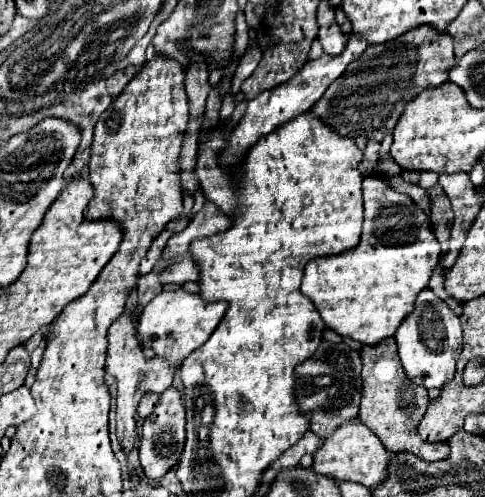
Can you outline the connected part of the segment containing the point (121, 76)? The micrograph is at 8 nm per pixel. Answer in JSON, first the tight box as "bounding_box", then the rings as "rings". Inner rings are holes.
{"bounding_box":[107,66,137,98],"rings":[[[129,66],[129,68],[125,68],[125,70],[117,72],[117,74],[113,74],[113,76],[107,80],[109,94],[111,94],[113,98],[117,98],[117,96],[123,92],[123,88],[127,86],[127,82],[129,82],[135,74],[137,74],[137,68],[135,68],[135,66]]]}

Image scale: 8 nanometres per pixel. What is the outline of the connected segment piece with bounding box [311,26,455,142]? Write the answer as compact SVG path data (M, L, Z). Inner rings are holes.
M419 26L397 40L391 40L387 44L375 44L367 46L363 56L359 60L353 60L341 78L337 78L325 94L313 104L311 114L317 116L323 124L327 124L331 130L335 130L339 136L357 138L363 136L367 140L381 142L387 134L393 132L399 116L403 114L405 106L419 96L419 92L427 88L437 88L439 84L445 84L449 80L449 70L455 66L455 54L453 54L453 40L449 34L439 34L431 26Z

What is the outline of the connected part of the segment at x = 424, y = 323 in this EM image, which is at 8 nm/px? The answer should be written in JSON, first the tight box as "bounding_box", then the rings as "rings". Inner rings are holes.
{"bounding_box":[395,288,463,388],"rings":[[[429,288],[417,296],[415,312],[411,312],[411,316],[403,320],[395,334],[395,340],[403,370],[411,378],[411,382],[425,388],[443,388],[449,380],[453,380],[457,358],[463,348],[461,322],[455,312],[445,302],[441,302]]]}

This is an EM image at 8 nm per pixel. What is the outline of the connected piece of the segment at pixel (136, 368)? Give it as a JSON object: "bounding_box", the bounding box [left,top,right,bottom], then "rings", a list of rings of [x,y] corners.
{"bounding_box":[107,314,179,448],"rings":[[[123,314],[111,328],[109,328],[109,350],[107,350],[107,372],[113,374],[117,378],[119,384],[119,396],[121,400],[117,400],[117,436],[121,446],[129,448],[137,442],[137,426],[135,426],[135,412],[137,406],[143,398],[143,394],[161,394],[165,388],[169,388],[175,370],[179,368],[179,364],[167,364],[167,360],[161,358],[151,358],[145,360],[143,350],[139,348],[139,342],[135,340],[135,324],[131,320],[131,316]]]}

